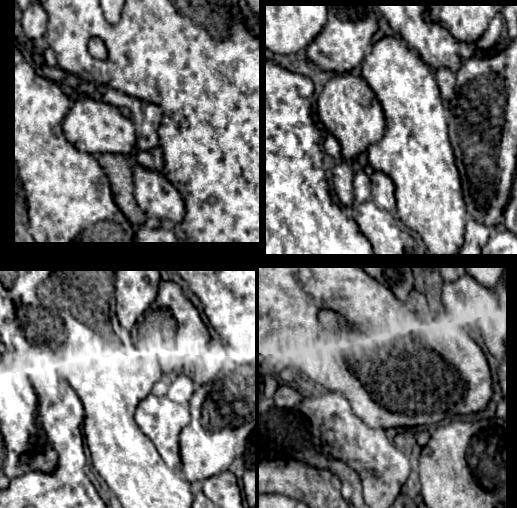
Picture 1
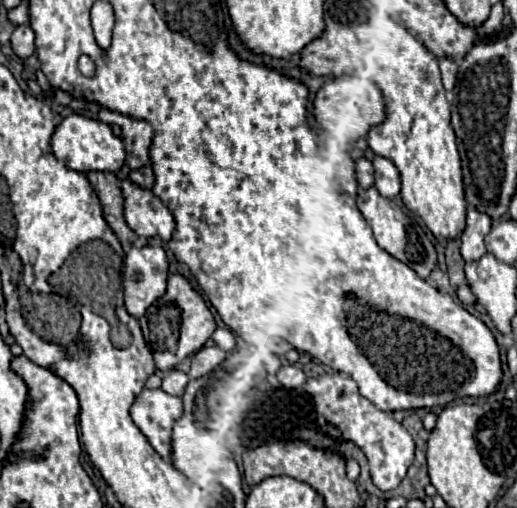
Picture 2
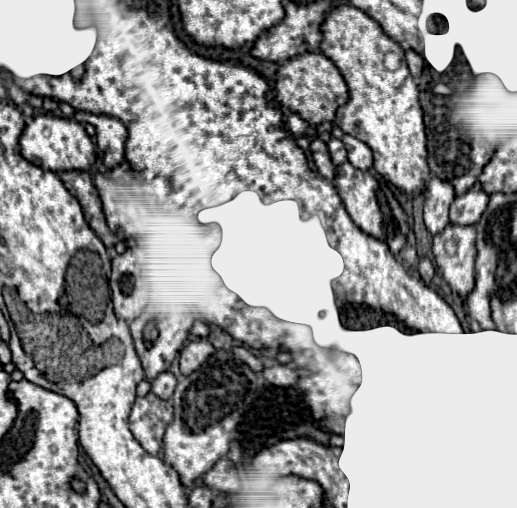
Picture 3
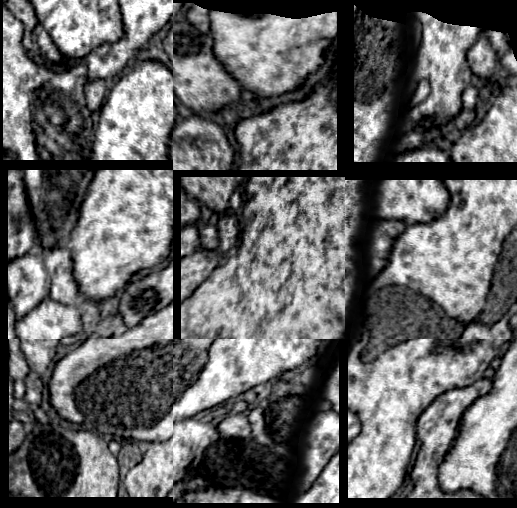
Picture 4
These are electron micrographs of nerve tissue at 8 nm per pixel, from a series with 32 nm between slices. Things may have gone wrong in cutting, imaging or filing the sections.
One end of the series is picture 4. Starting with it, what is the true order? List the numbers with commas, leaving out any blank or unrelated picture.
4, 1, 2, 3

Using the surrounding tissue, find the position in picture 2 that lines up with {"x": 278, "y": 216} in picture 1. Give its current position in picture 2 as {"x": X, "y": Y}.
{"x": 276, "y": 218}

